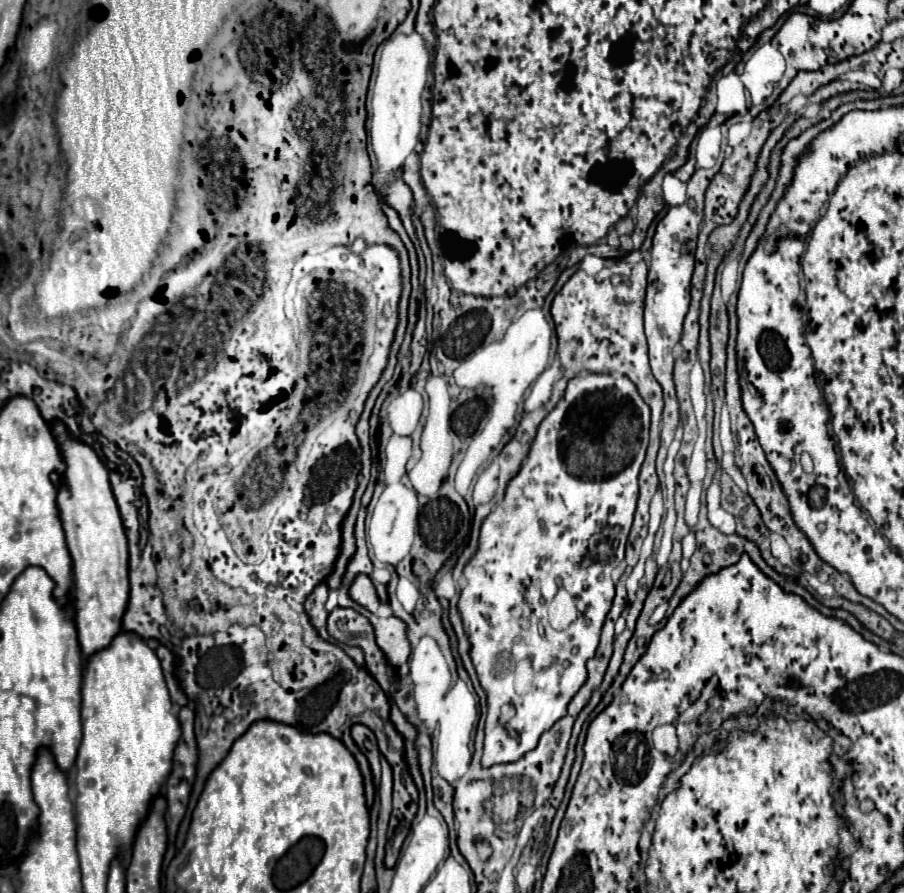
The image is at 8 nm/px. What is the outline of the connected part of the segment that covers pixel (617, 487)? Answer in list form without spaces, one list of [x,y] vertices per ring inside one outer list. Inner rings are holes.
[[[586,372],[580,376],[574,376],[572,380],[568,380],[566,392],[564,396],[558,400],[558,404],[554,406],[554,410],[540,422],[534,442],[528,450],[526,460],[520,466],[520,472],[508,482],[506,486],[506,494],[502,498],[502,502],[484,518],[482,528],[480,528],[480,540],[478,540],[478,550],[476,554],[470,558],[470,562],[464,566],[464,576],[468,580],[466,588],[460,592],[460,600],[458,600],[458,612],[462,616],[464,628],[468,632],[470,638],[470,658],[472,664],[476,668],[480,686],[486,690],[488,696],[488,716],[486,716],[486,738],[484,738],[484,756],[482,756],[482,766],[490,768],[494,764],[510,764],[520,760],[520,756],[524,756],[526,752],[530,752],[532,748],[536,748],[540,736],[544,732],[548,732],[556,720],[560,720],[562,716],[566,716],[568,704],[570,700],[576,696],[576,692],[582,688],[582,684],[588,678],[588,670],[586,670],[586,662],[594,656],[594,652],[598,648],[600,641],[600,630],[604,626],[604,620],[608,616],[608,608],[612,606],[612,596],[614,596],[614,580],[612,580],[612,570],[616,568],[616,564],[624,558],[624,548],[622,544],[616,550],[616,558],[608,564],[592,564],[592,566],[582,566],[582,560],[588,554],[588,538],[592,534],[596,534],[600,528],[608,526],[620,526],[624,532],[630,530],[632,520],[634,520],[634,510],[636,510],[636,500],[638,500],[638,476],[640,476],[640,468],[644,462],[644,454],[648,448],[648,428],[650,428],[650,408],[648,404],[642,400],[642,396],[638,394],[636,386],[626,378],[626,376],[618,376],[614,378],[612,374],[600,374],[600,372]],[[558,588],[566,588],[574,598],[576,598],[576,608],[578,608],[578,618],[574,622],[570,622],[568,628],[564,630],[554,630],[550,626],[548,620],[548,606],[554,598],[554,594],[558,592]]]

